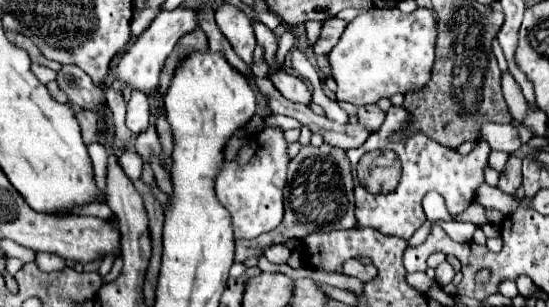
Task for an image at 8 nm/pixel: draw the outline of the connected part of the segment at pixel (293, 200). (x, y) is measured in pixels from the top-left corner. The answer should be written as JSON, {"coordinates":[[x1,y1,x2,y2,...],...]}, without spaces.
{"coordinates":[[311,144,303,146,299,154,289,162,287,168,287,186,283,190,285,216,283,222,259,238,253,240,237,240,235,242,235,262,243,262,249,256,259,256,271,244,287,242,289,238,303,240,313,232,331,232,343,228,355,228,357,218,353,214,353,176,345,150,333,148,329,144,321,144,313,148]]}

